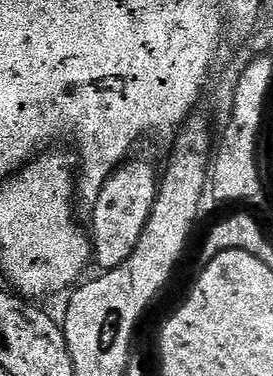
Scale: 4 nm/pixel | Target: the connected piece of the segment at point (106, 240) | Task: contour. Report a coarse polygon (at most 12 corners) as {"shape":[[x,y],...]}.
{"shape":[[151,163],[116,168],[93,202],[100,271],[129,258],[158,192]]}

